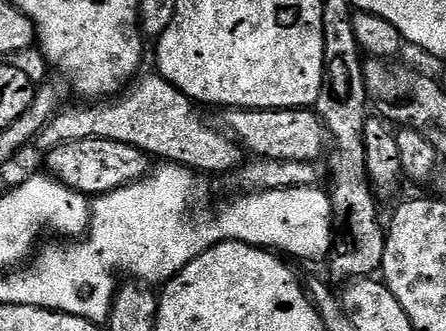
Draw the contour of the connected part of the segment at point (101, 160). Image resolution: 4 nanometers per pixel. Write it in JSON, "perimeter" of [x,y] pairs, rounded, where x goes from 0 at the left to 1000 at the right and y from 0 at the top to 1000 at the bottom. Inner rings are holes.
{"perimeter":[[[195,417],[166,423],[105,456],[105,511],[123,535],[146,547],[179,586],[222,592],[244,586],[294,550],[307,550],[336,523],[334,468],[321,453],[300,447],[300,435],[274,435],[265,423]]]}

